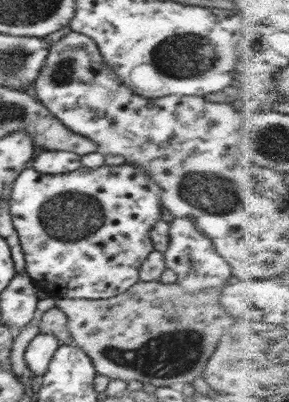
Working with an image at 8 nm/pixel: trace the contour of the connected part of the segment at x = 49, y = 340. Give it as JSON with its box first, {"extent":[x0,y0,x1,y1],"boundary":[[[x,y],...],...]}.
{"extent":[24,333,59,377],"boundary":[[[39,333],[28,343],[24,360],[33,376],[39,377],[47,371],[49,362],[59,346],[59,339],[49,333]]]}

